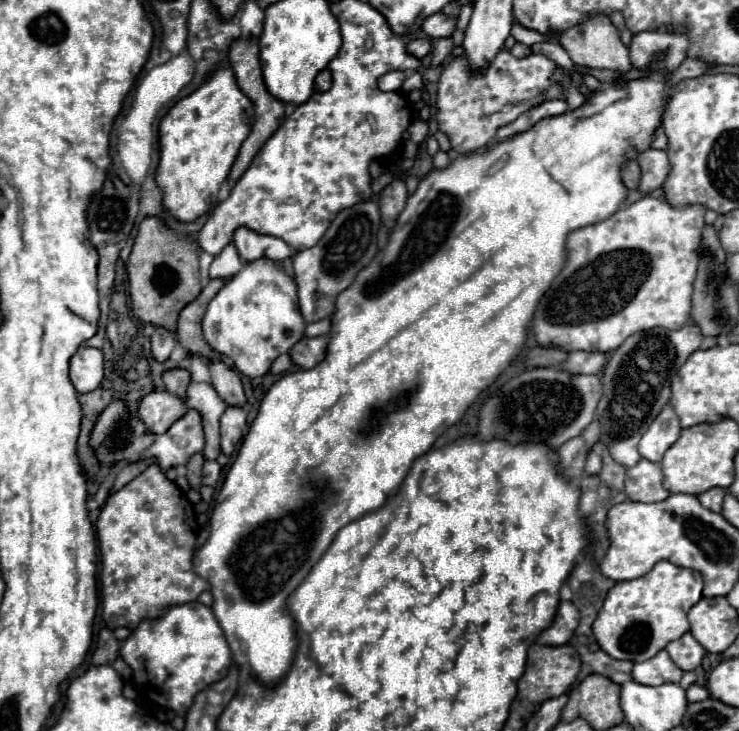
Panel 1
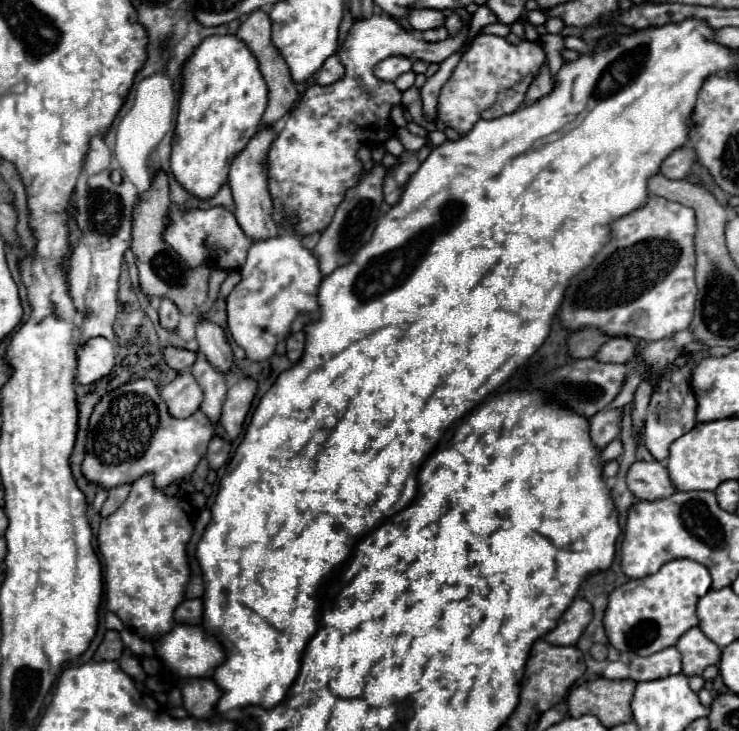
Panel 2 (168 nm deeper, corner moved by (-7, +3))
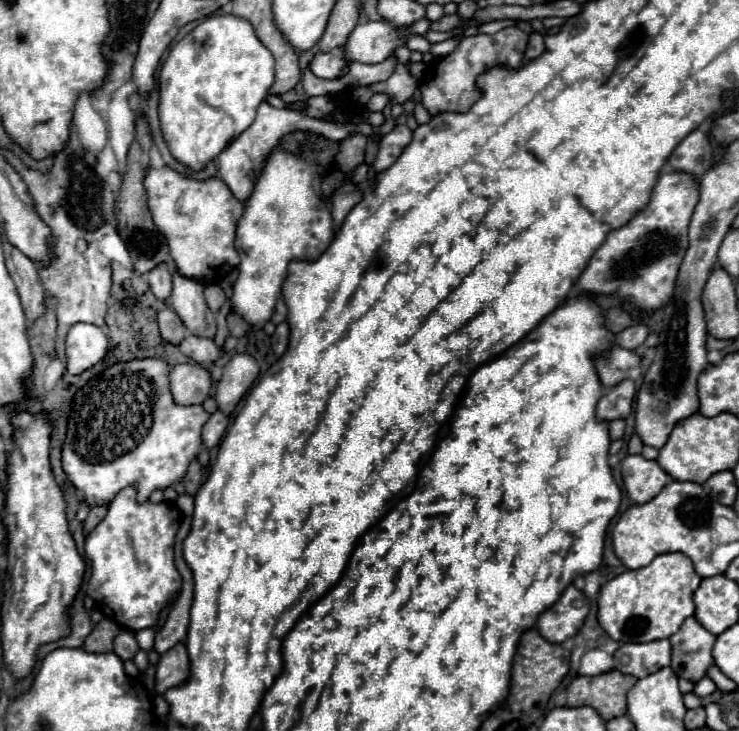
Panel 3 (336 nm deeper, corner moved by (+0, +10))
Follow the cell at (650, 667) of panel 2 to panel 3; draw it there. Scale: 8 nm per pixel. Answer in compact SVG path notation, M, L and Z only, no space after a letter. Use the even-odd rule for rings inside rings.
M653 640L647 644L623 644L615 652L615 668L635 678L645 678L659 668L671 664L669 640Z

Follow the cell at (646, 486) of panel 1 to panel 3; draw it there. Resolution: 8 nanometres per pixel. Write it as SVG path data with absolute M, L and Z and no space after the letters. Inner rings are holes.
M629 454L621 462L621 474L629 498L637 504L655 498L669 482L669 474L655 460L647 460L641 454Z

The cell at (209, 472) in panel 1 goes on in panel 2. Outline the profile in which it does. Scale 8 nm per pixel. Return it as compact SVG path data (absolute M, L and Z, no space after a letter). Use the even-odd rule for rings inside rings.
M214 435L208 443L208 453L206 453L206 459L208 459L208 465L210 469L218 469L222 467L228 457L230 457L230 451L232 451L232 443L220 435Z

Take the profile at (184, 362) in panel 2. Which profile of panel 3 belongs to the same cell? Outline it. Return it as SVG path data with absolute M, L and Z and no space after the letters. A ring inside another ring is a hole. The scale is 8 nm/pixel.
M165 306L159 316L159 332L161 332L161 338L173 346L179 346L183 342L183 336L187 336L187 328L185 324L181 322L181 318L169 308Z

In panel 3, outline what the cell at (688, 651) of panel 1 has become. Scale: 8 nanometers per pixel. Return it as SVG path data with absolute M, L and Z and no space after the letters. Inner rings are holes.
M693 616L687 618L681 628L669 638L673 646L671 668L677 676L687 680L701 680L707 668L713 664L711 648L715 644L715 636L707 632Z

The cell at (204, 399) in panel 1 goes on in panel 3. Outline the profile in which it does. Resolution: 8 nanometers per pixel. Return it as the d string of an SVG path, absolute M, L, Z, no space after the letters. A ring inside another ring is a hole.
M187 336L181 344L179 350L191 358L193 362L197 362L203 368L209 368L217 358L219 358L219 348L215 346L213 340L209 338L199 338L199 336Z

